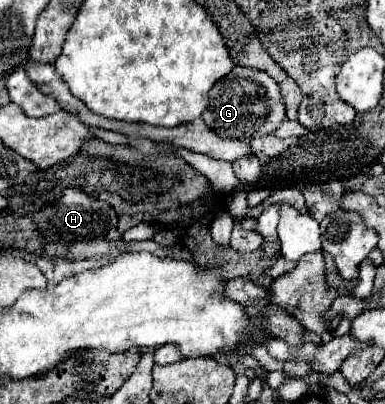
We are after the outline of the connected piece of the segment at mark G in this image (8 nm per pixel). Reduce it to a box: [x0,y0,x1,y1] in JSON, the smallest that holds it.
[202,66,286,140]

